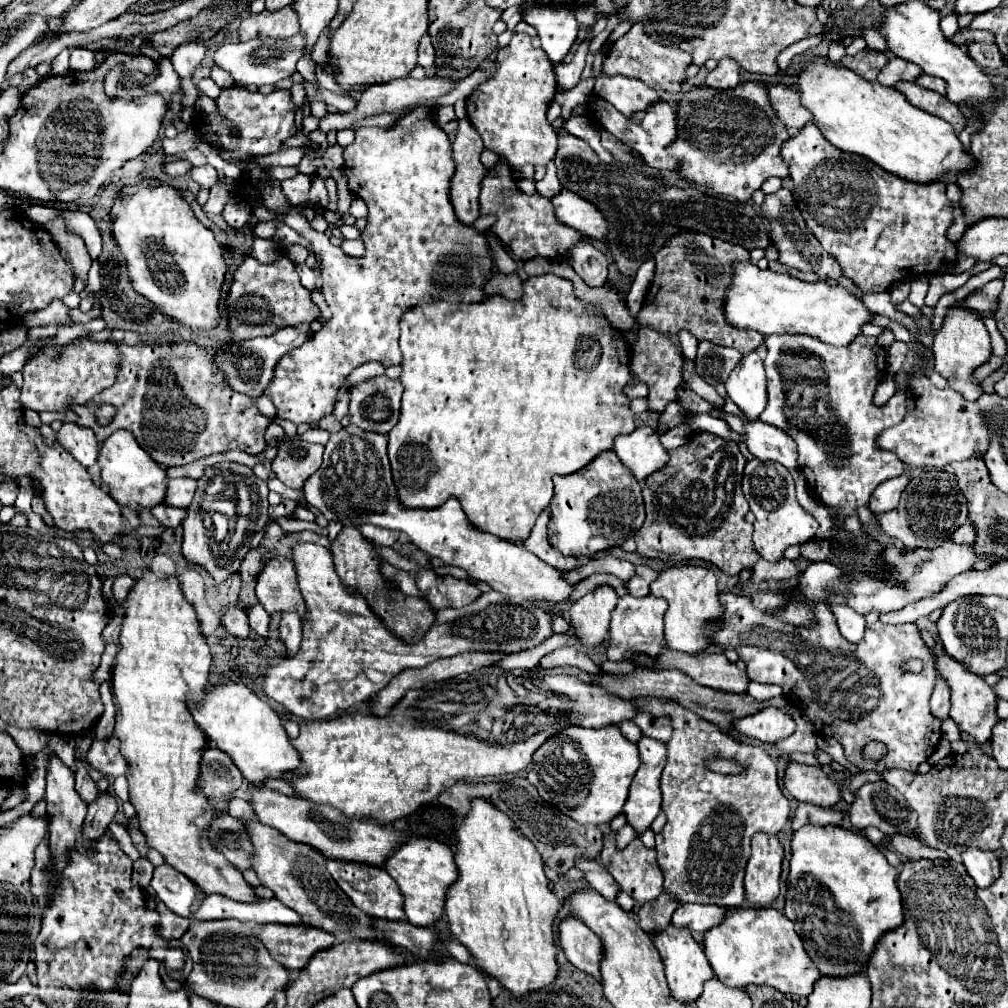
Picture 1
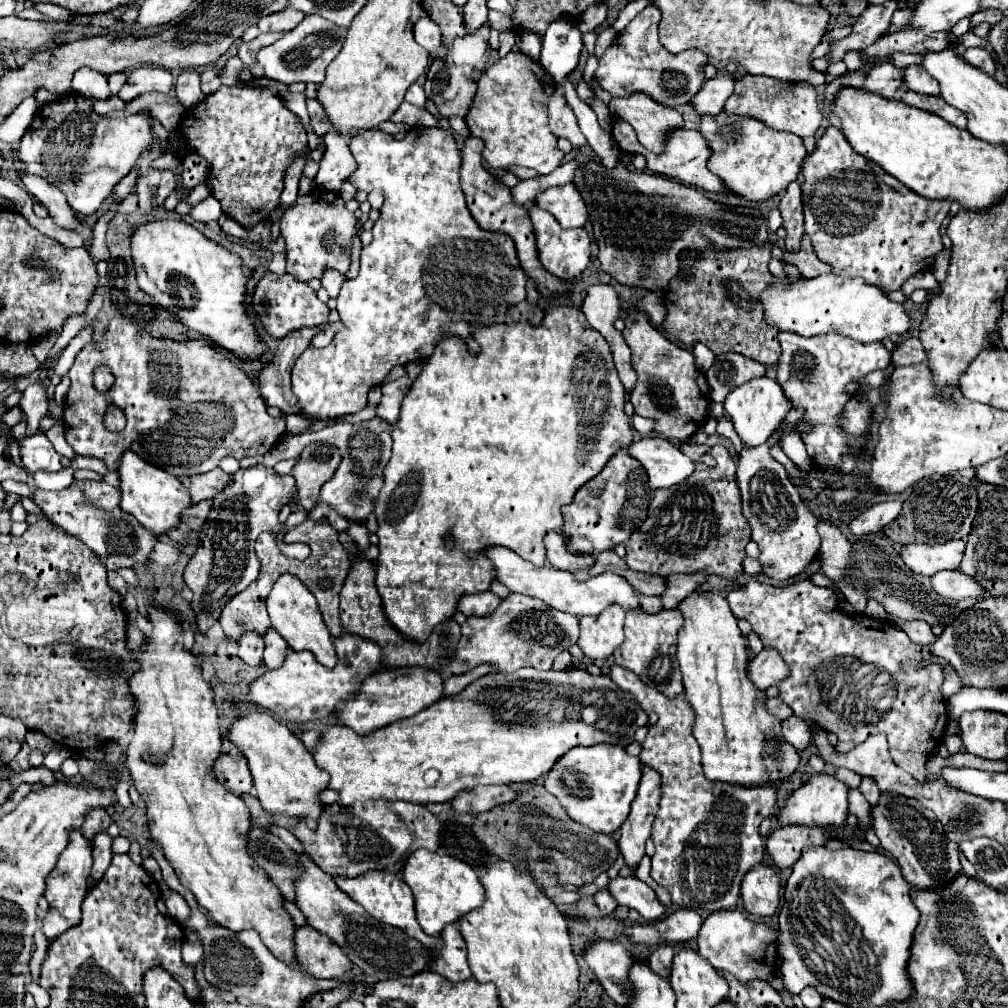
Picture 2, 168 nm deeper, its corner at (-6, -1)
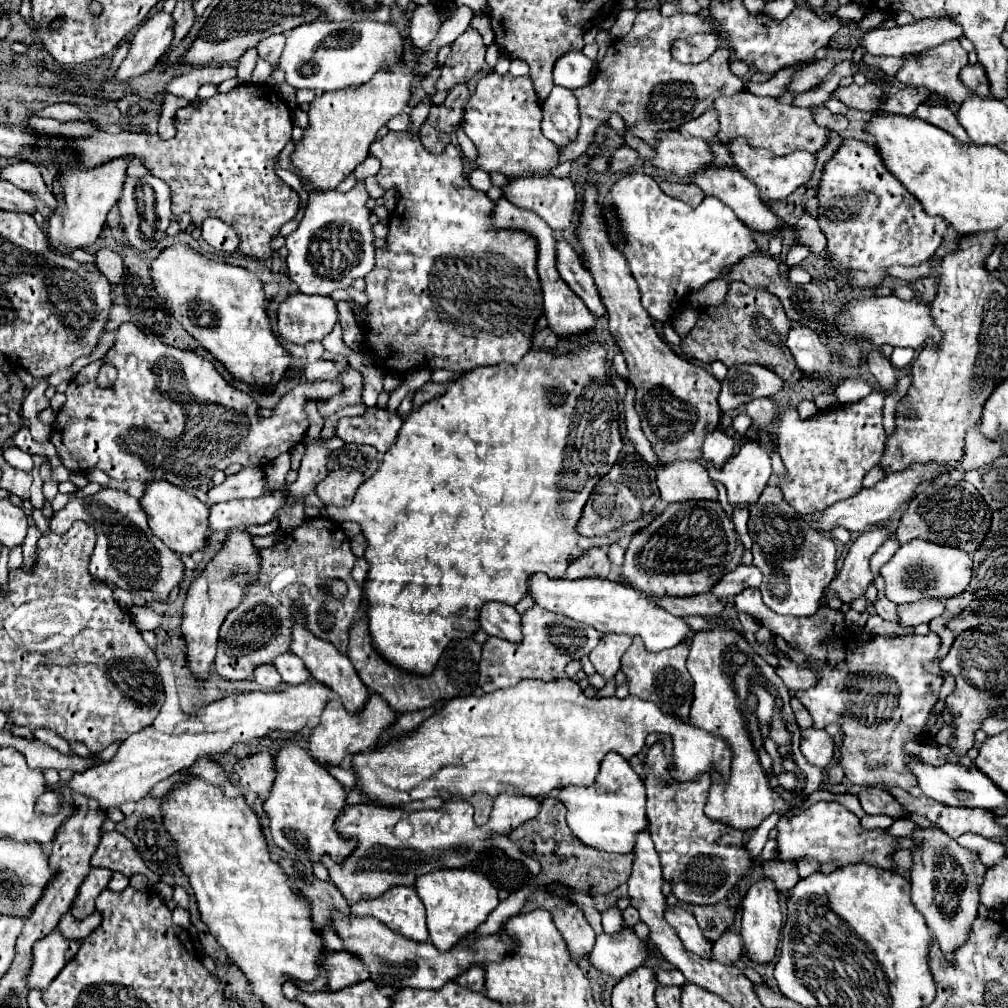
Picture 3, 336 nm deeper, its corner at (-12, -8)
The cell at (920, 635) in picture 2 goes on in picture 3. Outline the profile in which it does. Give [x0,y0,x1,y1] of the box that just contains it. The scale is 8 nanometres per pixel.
[875,594,895,622]

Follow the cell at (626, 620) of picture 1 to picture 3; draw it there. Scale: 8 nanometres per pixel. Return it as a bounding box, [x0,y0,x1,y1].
[621,638,693,720]

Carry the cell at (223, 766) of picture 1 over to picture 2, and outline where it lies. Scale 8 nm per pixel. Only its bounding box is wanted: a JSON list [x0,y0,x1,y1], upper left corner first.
[213,747,253,795]

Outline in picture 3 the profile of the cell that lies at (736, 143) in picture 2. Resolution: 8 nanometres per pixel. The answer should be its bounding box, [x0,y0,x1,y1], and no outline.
[729,138,815,200]

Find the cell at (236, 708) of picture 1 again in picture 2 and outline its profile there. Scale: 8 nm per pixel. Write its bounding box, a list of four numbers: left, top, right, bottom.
[227,711,329,829]

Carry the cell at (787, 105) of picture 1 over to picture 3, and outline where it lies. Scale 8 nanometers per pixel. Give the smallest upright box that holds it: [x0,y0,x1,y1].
[713,92,831,156]

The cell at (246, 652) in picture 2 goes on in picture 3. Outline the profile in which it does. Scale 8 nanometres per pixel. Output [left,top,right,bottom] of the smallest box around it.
[255,664,281,690]

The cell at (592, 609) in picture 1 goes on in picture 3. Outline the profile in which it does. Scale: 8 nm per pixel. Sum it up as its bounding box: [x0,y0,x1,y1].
[589,634,631,682]

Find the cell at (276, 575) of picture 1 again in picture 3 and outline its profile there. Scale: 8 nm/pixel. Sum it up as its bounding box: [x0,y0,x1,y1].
[291,608,369,714]

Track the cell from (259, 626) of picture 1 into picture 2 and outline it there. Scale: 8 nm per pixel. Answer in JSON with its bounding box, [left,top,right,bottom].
[263,629,287,669]

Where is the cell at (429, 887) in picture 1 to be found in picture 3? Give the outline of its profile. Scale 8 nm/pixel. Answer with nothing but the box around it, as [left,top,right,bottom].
[415,870,499,952]

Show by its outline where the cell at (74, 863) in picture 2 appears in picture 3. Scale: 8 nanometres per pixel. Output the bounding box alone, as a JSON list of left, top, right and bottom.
[27,930,81,990]

